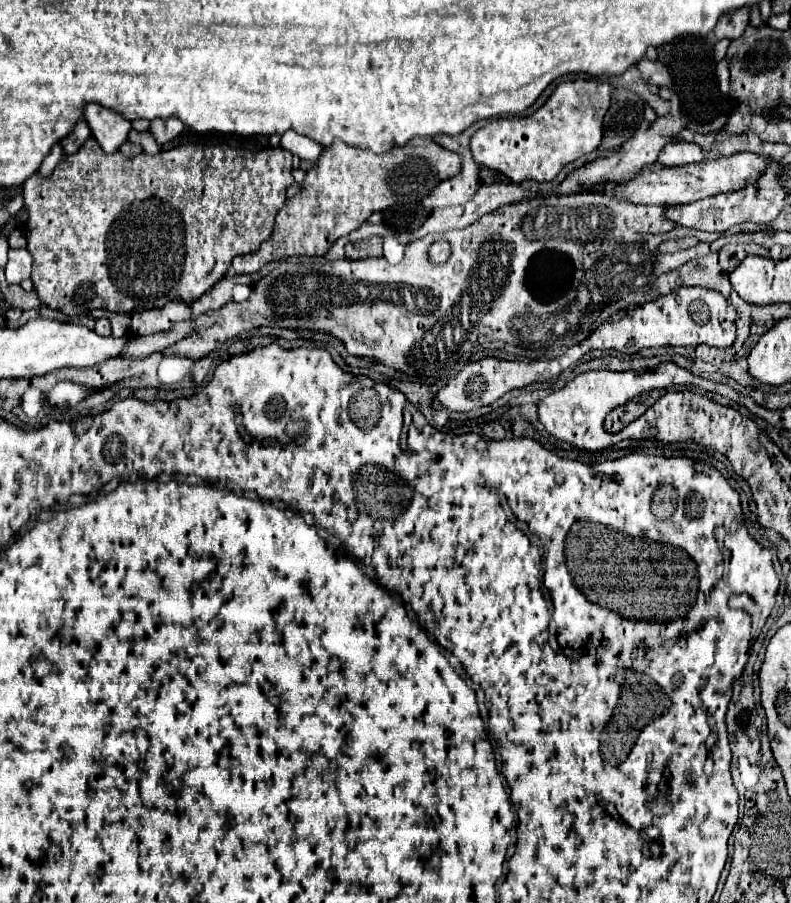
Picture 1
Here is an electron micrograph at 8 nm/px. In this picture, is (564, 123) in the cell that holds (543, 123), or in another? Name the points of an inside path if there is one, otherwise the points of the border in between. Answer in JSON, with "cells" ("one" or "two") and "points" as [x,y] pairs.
{"cells":"one","points":[[554,122]]}

